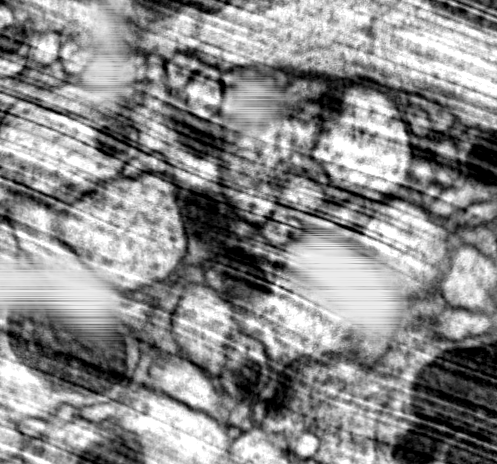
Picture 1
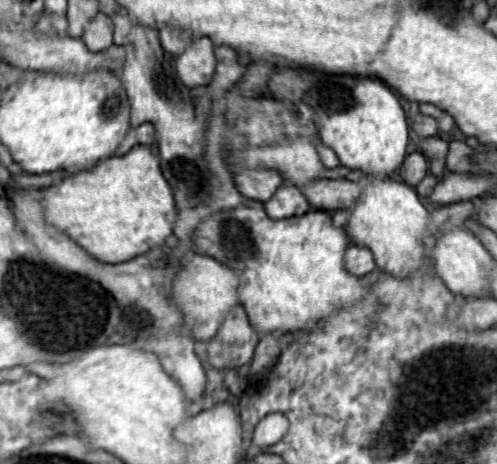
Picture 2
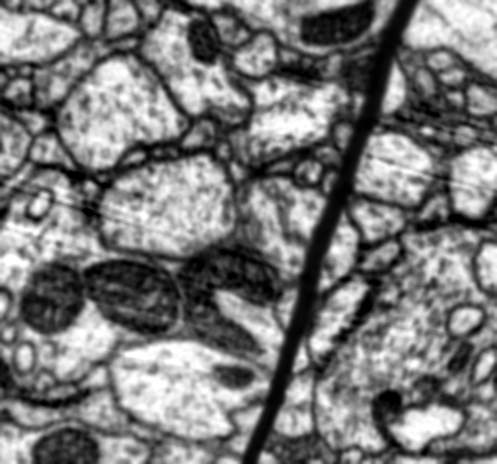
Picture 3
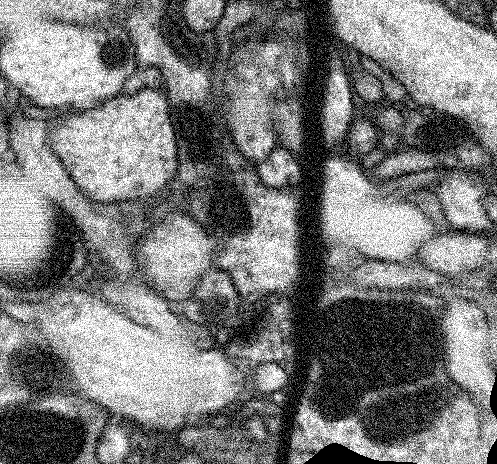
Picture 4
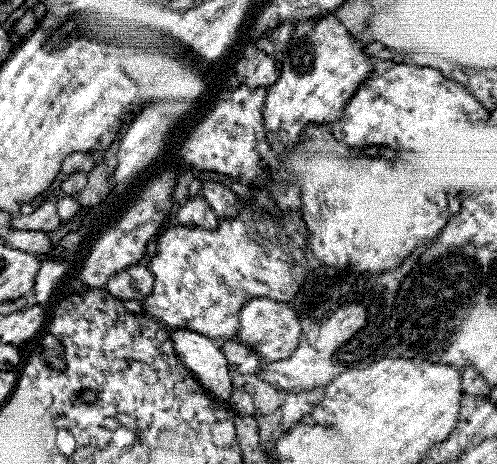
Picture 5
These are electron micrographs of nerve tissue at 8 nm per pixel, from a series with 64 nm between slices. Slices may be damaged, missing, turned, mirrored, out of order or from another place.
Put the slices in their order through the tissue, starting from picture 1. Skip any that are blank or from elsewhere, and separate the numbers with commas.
1, 4, 2, 5, 3

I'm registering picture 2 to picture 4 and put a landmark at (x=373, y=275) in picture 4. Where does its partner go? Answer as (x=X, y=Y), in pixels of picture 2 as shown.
(x=462, y=316)

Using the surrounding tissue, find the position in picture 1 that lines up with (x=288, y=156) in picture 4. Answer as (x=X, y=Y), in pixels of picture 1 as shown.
(x=287, y=214)

